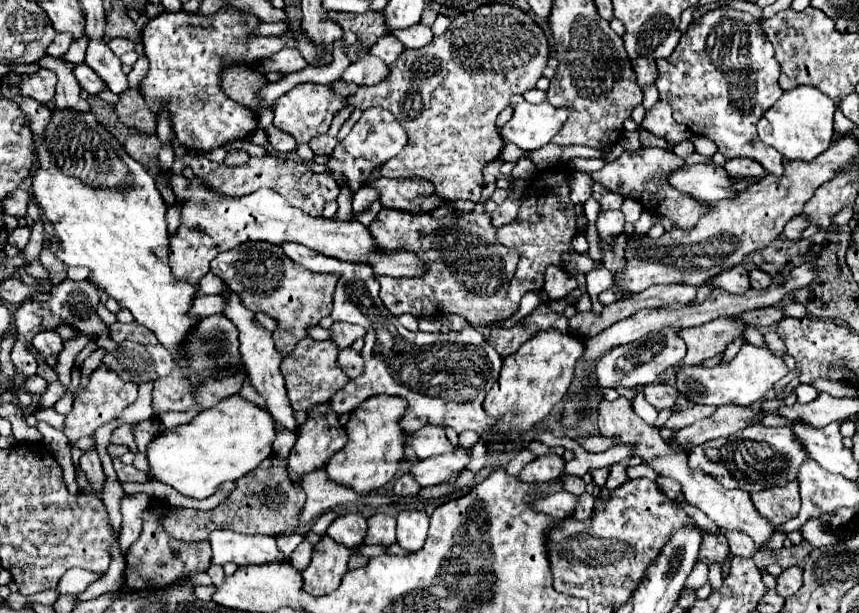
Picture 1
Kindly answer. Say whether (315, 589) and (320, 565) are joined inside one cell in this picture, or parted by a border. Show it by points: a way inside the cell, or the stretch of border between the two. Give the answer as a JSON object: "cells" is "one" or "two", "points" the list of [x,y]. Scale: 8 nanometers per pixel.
{"cells":"one","points":[[320,585]]}

